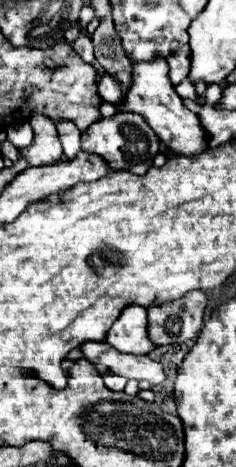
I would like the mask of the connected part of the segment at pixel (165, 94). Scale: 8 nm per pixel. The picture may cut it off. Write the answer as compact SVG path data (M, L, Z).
M158 58L154 62L138 62L134 64L134 84L126 92L124 100L116 104L118 112L138 112L150 124L150 128L158 134L158 138L166 144L166 148L174 154L200 154L208 146L208 134L202 128L198 116L182 104L182 98L174 92L174 86L168 78L168 64Z

